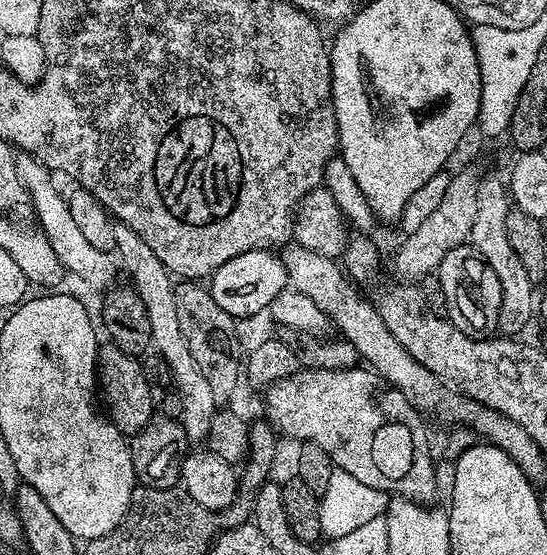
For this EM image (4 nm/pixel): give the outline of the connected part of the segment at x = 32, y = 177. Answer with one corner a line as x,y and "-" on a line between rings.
27,154
16,156
16,169
27,199
29,201
32,199
32,208
40,219
37,220
38,227
46,234
54,254
58,254
58,262
62,262
65,273
72,275
73,272
82,283
89,284
92,288
107,289
117,279
115,278
116,268
118,272
117,261
105,249
90,246
90,242
82,234
82,229
74,222
74,218
70,218
65,193
63,191
60,193
59,186
52,181
54,179
52,169

